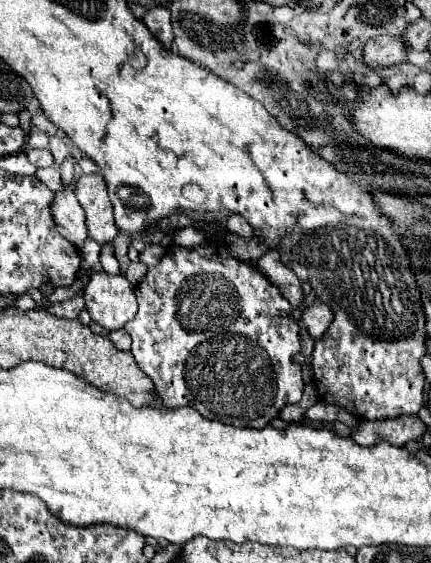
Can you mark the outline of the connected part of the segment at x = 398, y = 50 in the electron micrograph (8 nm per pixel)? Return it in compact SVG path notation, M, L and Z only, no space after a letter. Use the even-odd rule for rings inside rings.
M381 35L377 39L371 39L365 49L363 49L363 63L369 69L377 69L377 67L391 67L391 65L399 65L407 59L407 47L403 45L403 41L399 37L391 37L391 35Z

